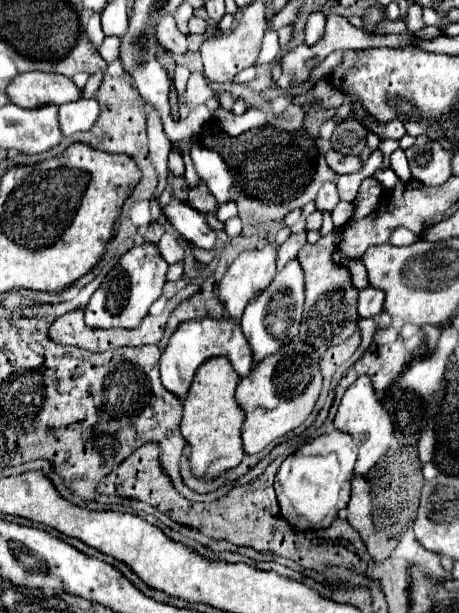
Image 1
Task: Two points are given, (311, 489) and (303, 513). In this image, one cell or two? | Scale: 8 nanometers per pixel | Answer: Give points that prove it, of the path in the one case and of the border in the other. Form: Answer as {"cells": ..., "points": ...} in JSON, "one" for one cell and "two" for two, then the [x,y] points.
{"cells":"one","points":[[306,501]]}

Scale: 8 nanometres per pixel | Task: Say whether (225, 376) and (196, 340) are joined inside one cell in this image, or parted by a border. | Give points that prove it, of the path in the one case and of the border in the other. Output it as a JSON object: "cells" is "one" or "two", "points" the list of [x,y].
{"cells":"two","points":[[183,400],[190,390],[198,367],[212,357],[228,357],[232,367],[234,367],[236,373],[241,378]]}

